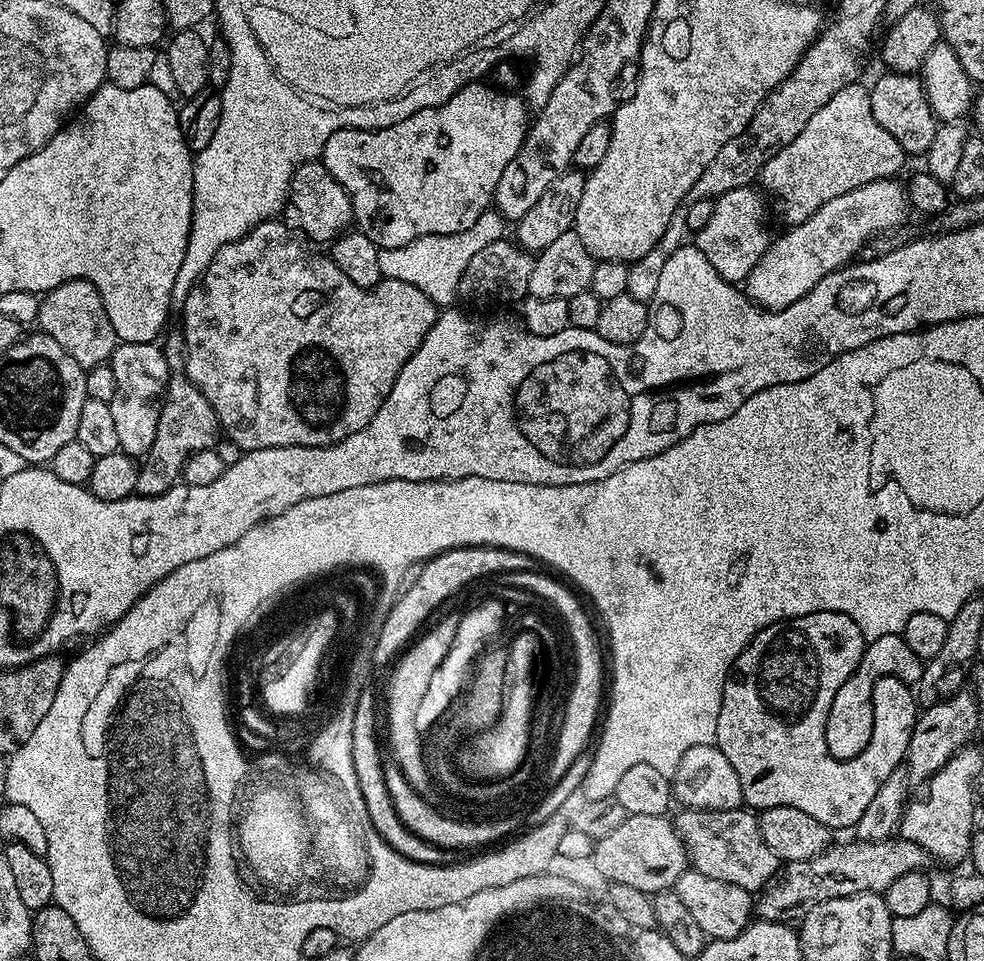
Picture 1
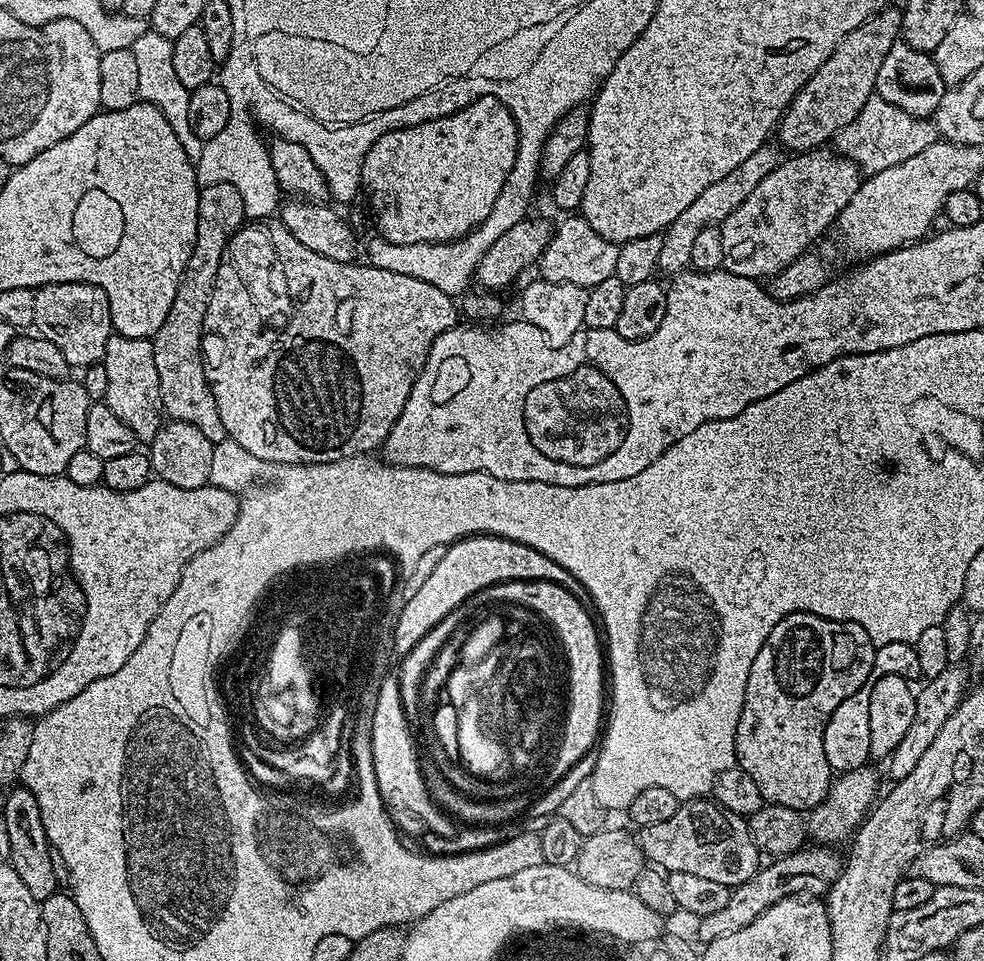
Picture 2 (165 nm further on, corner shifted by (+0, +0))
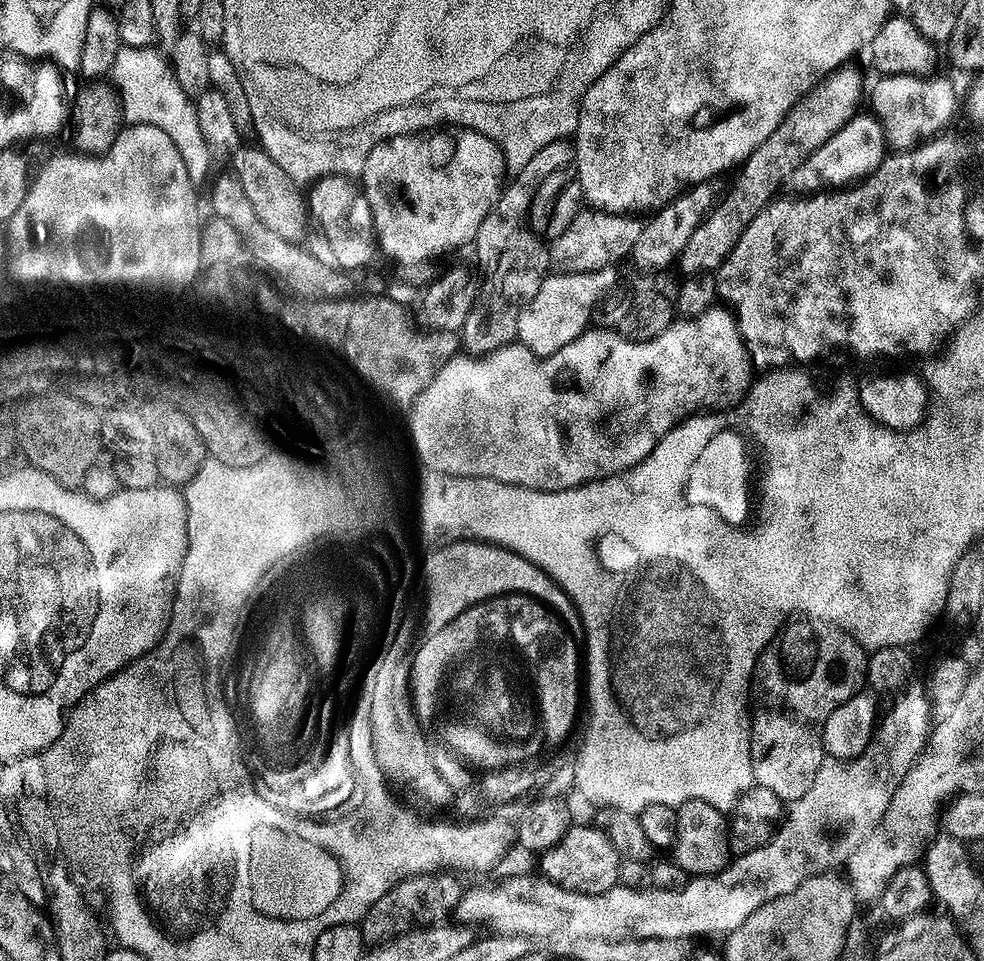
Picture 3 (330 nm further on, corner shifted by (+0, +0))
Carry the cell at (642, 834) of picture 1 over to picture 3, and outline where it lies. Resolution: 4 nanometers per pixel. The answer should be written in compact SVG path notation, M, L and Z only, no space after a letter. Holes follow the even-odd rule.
M573 826L557 845L546 849L539 857L544 880L571 892L600 896L606 890L617 887L621 856L614 850L603 828L579 828Z

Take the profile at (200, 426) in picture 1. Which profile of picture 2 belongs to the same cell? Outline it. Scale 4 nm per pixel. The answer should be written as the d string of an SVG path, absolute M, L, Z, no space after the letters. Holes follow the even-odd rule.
M214 182L201 187L198 194L198 230L196 241L190 250L186 270L178 282L170 314L162 322L156 335L151 337L154 346L154 363L158 366L158 382L162 386L164 411L172 420L181 420L190 426L198 426L212 445L225 440L222 417L214 403L214 394L206 382L202 338L204 337L204 319L207 318L210 294L222 262L222 254L228 249L228 241L245 223L242 194L238 194L230 182Z

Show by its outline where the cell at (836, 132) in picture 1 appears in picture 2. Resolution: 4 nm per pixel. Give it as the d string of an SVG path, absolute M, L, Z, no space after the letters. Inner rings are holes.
M874 94L866 106L862 106L858 118L834 137L834 145L839 155L854 162L865 177L870 177L882 170L890 170L890 166L898 166L898 162L906 162L906 158L914 158L914 154L926 150L926 146L937 143L937 140L937 128L931 119L906 114L906 110L890 106L890 102Z

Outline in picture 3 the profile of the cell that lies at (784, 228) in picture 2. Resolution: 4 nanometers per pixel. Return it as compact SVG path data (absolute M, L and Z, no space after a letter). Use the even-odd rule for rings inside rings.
M857 114L853 116L846 126L842 126L798 170L794 170L790 184L796 190L835 190L841 186L847 186L861 178L870 175L884 161L886 155L886 139L884 126L875 115Z

